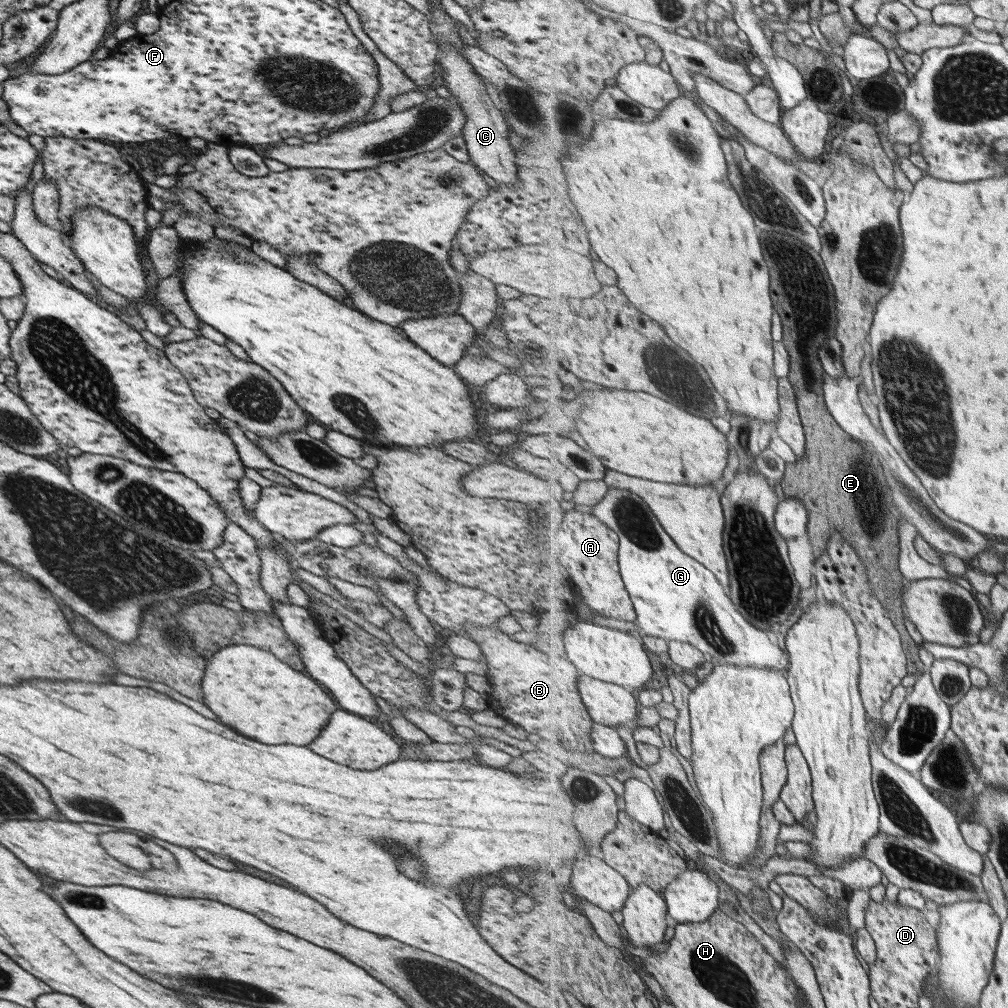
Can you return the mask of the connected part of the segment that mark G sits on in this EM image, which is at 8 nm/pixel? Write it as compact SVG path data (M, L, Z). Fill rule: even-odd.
M608 487L601 501L591 508L620 536L619 566L637 612L634 624L638 634L692 644L725 664L788 670L789 654L779 648L770 632L756 627L735 606L727 588L711 570L679 548L641 496Z

